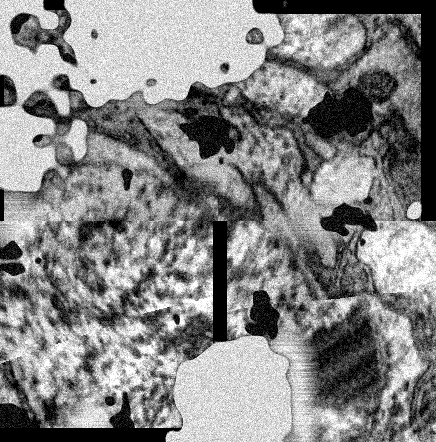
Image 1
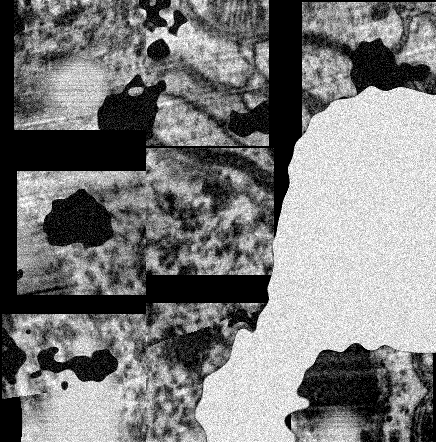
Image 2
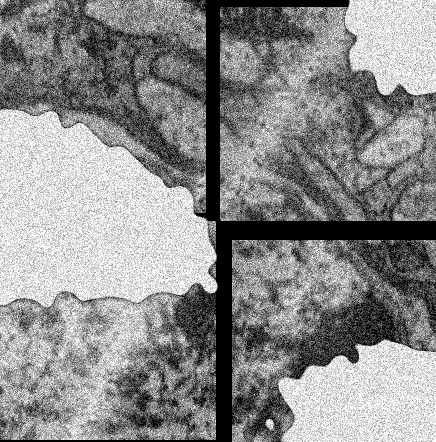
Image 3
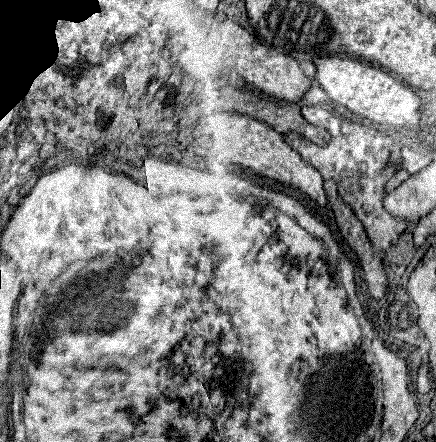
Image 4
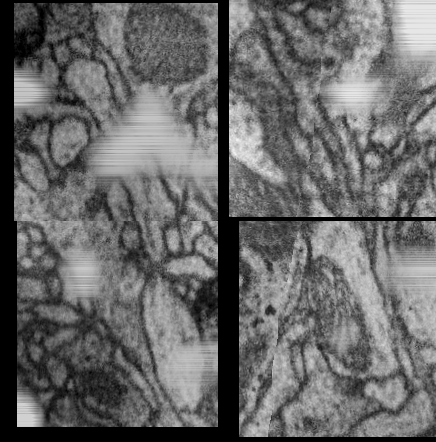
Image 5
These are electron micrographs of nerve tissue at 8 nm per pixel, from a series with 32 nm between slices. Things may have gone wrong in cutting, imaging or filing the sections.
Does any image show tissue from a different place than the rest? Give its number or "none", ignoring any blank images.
5

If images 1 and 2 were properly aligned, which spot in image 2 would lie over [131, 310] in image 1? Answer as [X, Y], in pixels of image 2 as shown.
[153, 315]

